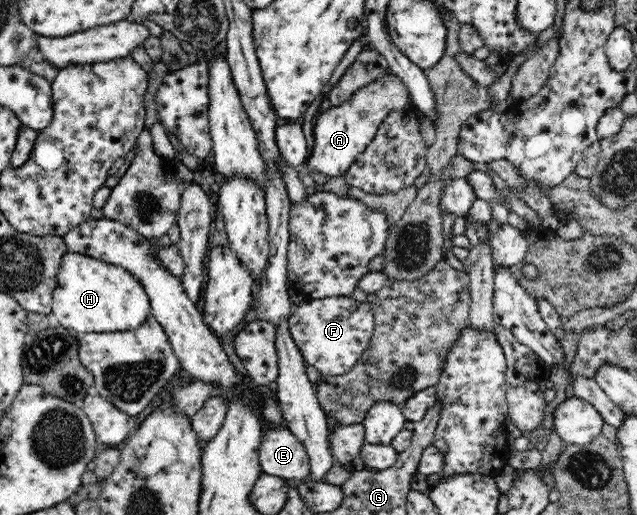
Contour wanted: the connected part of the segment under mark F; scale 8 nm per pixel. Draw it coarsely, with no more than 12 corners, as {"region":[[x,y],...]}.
{"region":[[350,296],[306,299],[288,330],[324,376],[355,368],[375,312]]}

